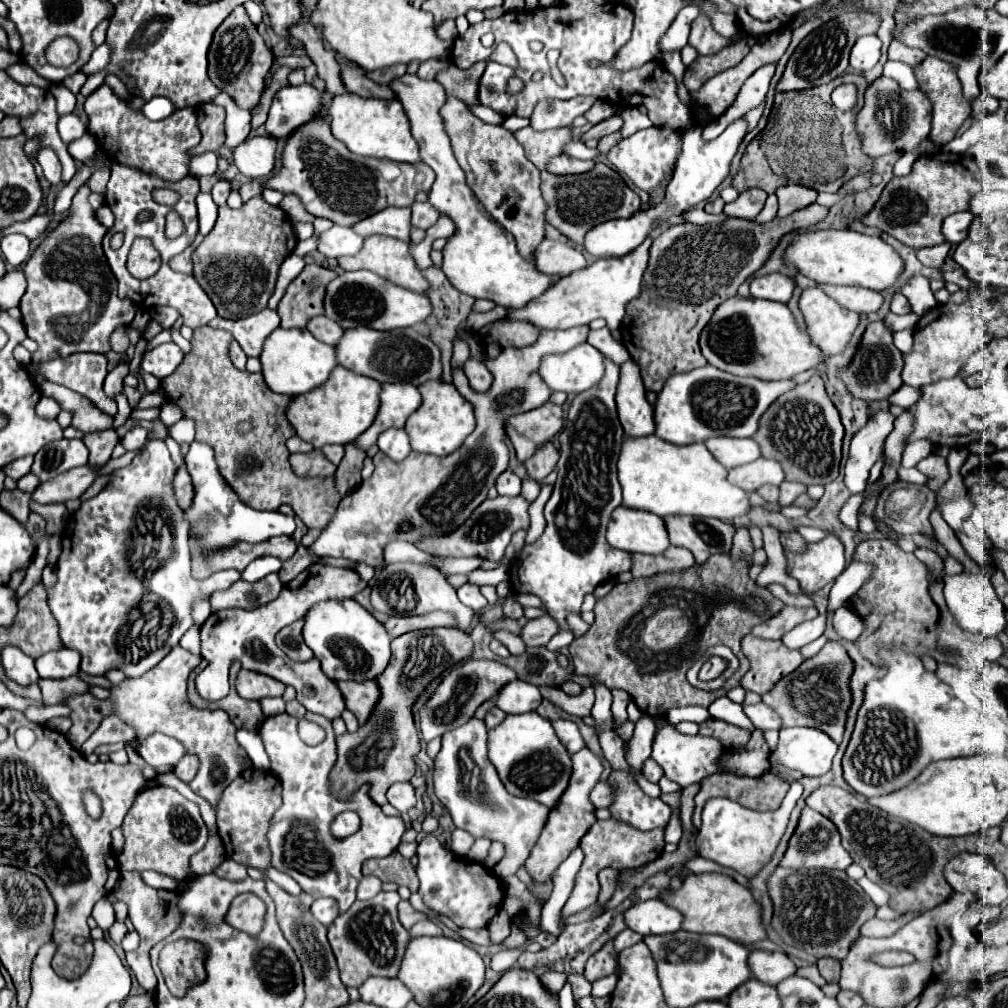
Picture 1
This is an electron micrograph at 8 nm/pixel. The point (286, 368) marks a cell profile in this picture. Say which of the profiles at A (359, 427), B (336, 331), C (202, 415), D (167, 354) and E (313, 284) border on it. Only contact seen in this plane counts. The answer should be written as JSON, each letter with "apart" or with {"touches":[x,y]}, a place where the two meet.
{"A":{"touches":[320,384]},"B":{"touches":[317,339]},"C":{"touches":[272,389]},"D":"apart","E":{"touches":[292,327]}}

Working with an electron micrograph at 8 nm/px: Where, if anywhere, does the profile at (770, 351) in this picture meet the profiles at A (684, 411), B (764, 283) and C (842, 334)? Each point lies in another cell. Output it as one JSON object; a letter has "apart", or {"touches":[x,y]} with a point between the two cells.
{"A":{"touches":[746,376]},"B":{"touches":[769,299]},"C":{"touches":[814,342]}}

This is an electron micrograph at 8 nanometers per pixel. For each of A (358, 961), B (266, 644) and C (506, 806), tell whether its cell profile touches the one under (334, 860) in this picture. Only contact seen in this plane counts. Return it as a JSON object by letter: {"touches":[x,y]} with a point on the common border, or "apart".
{"A":{"touches":[348,908]},"B":{"touches":[320,715]},"C":"apart"}

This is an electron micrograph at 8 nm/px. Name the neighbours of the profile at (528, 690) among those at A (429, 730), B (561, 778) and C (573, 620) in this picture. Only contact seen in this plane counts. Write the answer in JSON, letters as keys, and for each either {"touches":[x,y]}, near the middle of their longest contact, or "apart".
{"A":{"touches":[503,687]},"B":{"touches":[522,713]},"C":"apart"}

